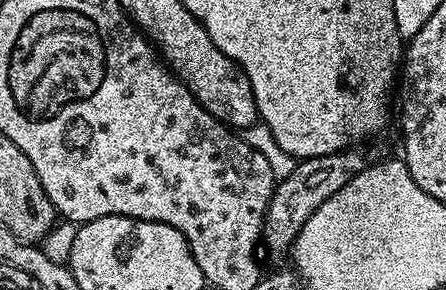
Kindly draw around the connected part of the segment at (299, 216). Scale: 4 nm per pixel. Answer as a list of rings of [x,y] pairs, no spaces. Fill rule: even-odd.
[[[351,147],[342,149],[338,153],[329,153],[328,155],[316,155],[315,157],[307,157],[299,160],[298,165],[286,178],[279,180],[274,187],[274,194],[268,203],[268,211],[266,218],[262,224],[261,244],[274,257],[282,257],[291,252],[294,247],[294,241],[304,223],[308,223],[308,219],[312,219],[312,215],[320,207],[320,203],[324,203],[332,195],[336,195],[336,191],[340,191],[340,187],[344,187],[344,183],[352,183],[352,179],[356,179],[356,175],[360,175],[368,168],[368,160],[361,153],[361,148]]]

